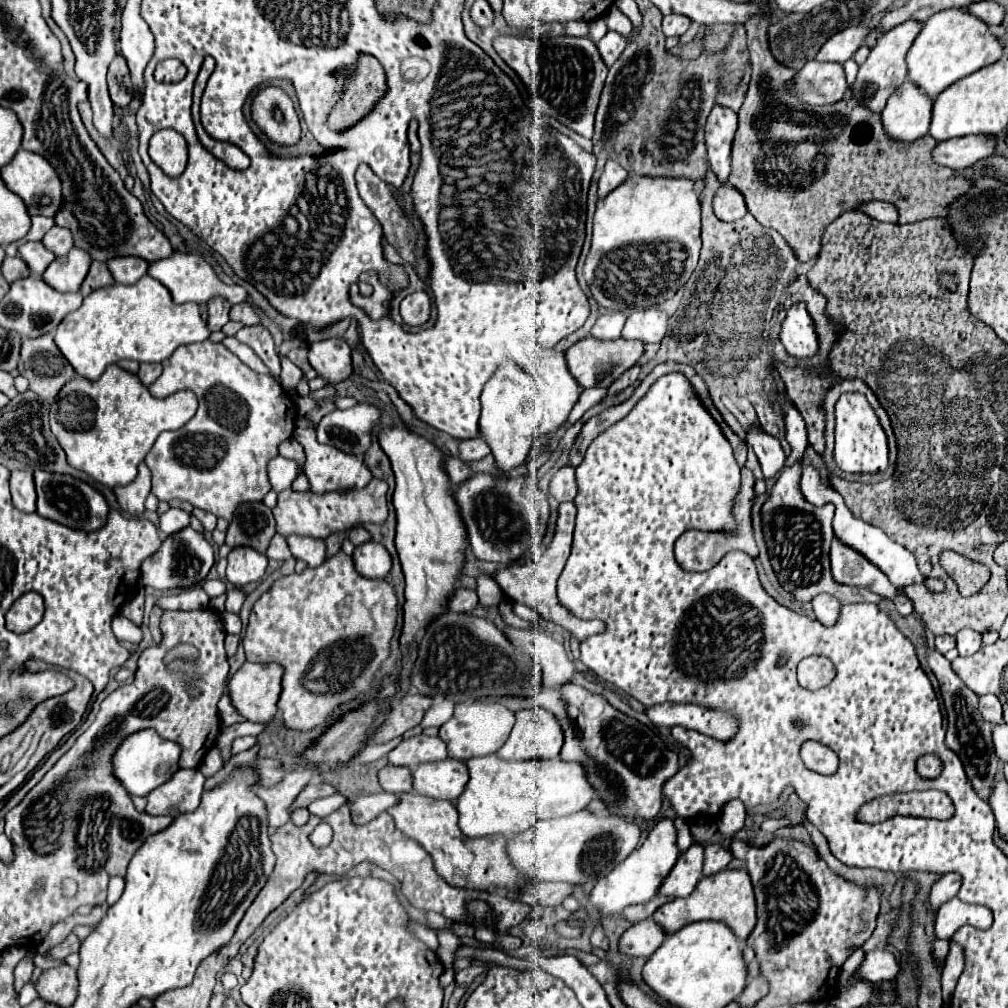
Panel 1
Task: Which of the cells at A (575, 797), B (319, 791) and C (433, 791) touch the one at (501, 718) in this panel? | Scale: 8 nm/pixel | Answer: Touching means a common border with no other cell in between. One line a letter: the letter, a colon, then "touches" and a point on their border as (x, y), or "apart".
A: touches (480, 756)
B: apart
C: touches (457, 759)

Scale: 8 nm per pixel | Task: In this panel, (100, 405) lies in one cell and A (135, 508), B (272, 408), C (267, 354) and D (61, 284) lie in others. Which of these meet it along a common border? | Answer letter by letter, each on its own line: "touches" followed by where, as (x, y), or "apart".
A: touches (131, 480)
B: touches (183, 424)
C: apart
D: apart

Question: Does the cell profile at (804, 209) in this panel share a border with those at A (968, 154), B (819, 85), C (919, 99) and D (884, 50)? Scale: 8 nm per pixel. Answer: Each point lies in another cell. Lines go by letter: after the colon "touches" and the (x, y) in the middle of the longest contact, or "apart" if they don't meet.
A: touches (941, 164)
B: touches (806, 103)
C: touches (892, 140)
D: touches (862, 105)

